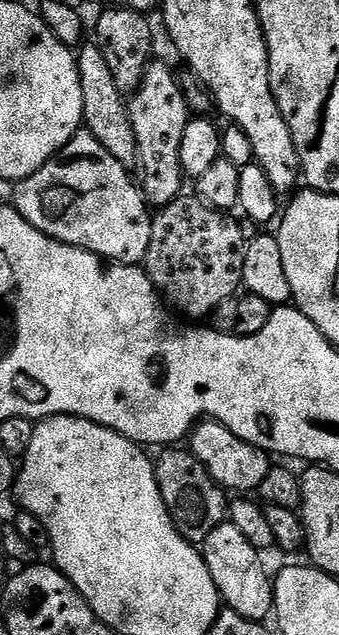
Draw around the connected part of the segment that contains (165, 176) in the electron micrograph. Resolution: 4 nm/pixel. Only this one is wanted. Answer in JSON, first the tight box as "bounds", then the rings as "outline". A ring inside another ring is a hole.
{"bounds":[128,60,192,208],"outline":[[[158,60],[151,61],[150,67],[144,72],[142,83],[139,84],[133,94],[129,95],[128,109],[132,132],[136,136],[136,148],[138,149],[136,166],[137,169],[142,169],[142,182],[140,178],[142,197],[154,208],[172,204],[183,193],[184,175],[180,168],[180,140],[184,137],[184,128],[190,123],[192,117],[183,83],[178,83],[177,76],[164,63],[158,62]]]}

